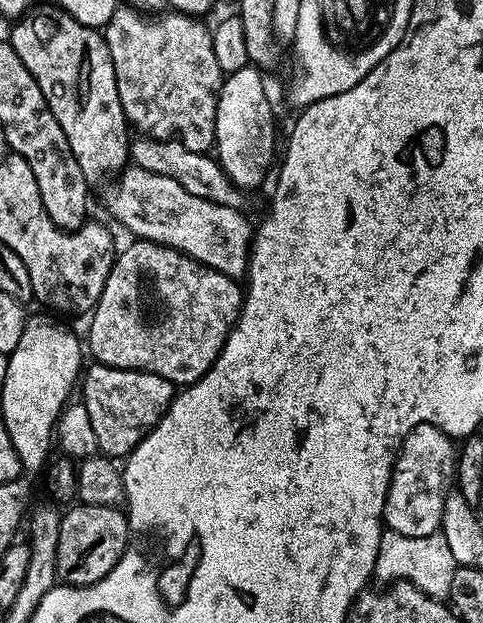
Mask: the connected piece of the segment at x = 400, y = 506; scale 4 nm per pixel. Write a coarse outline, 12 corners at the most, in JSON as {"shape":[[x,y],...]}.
{"shape":[[417,425],[386,487],[389,532],[442,528],[456,481],[455,442]]}

